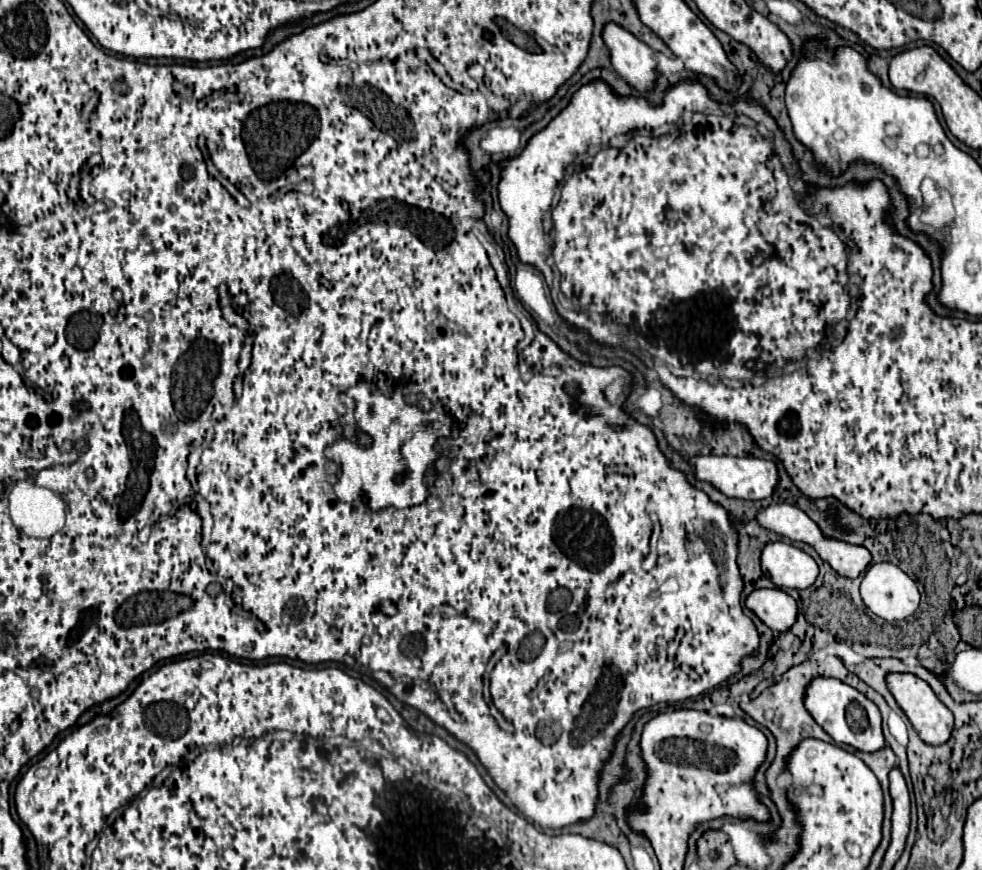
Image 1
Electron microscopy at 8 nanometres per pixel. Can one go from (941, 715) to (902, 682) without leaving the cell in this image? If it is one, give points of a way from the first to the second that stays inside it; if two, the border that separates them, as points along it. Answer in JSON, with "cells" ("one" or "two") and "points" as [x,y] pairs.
{"cells":"one","points":[[924,698]]}

